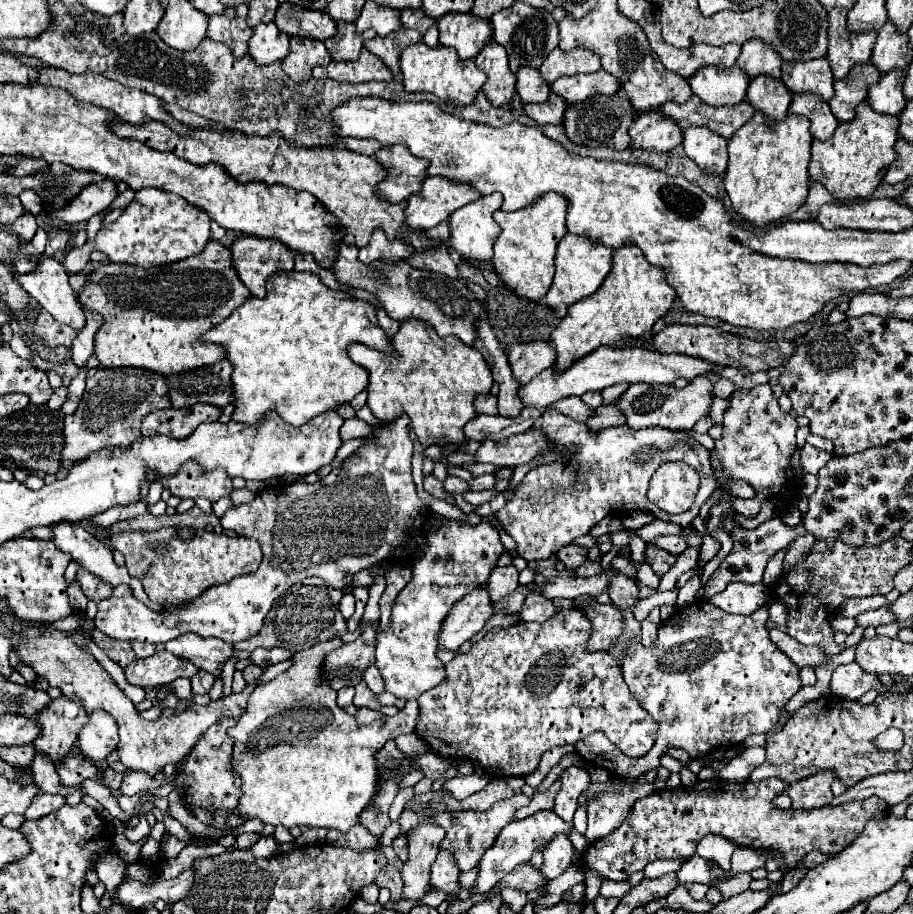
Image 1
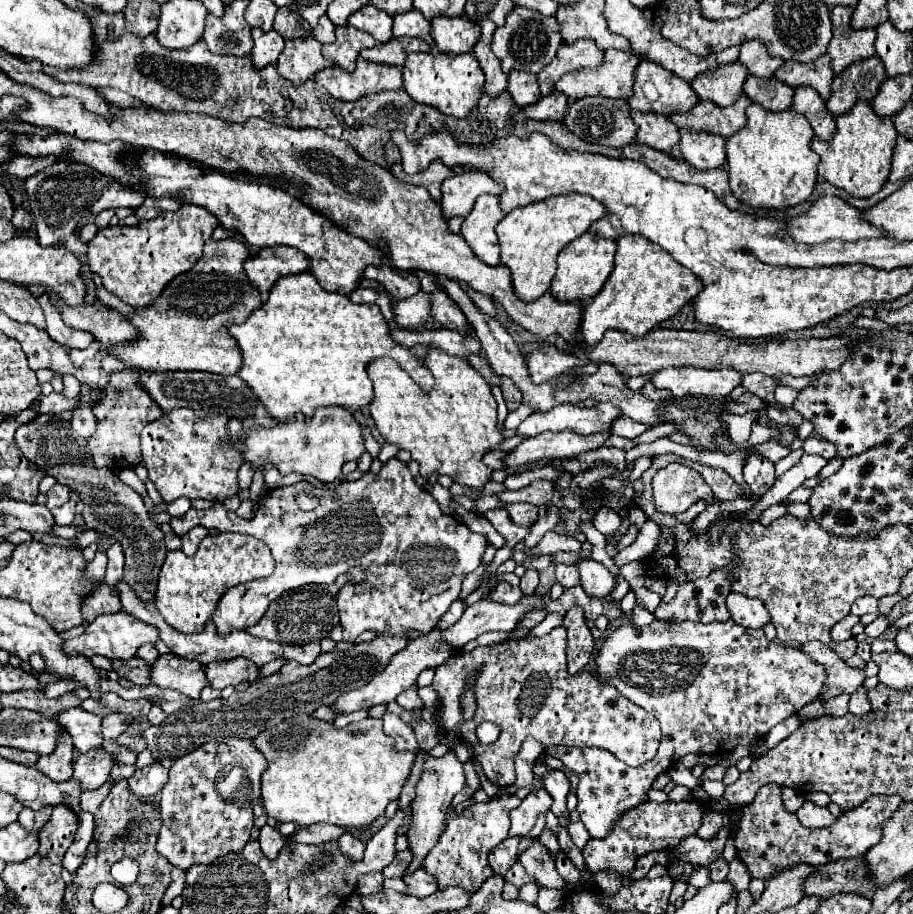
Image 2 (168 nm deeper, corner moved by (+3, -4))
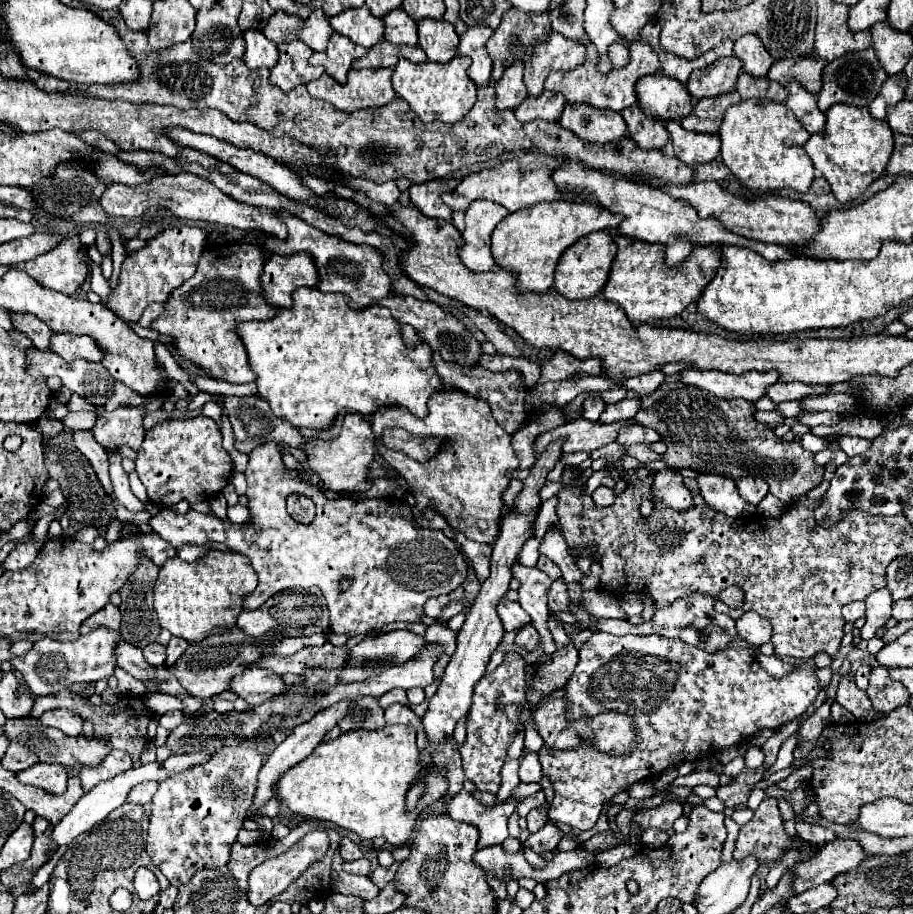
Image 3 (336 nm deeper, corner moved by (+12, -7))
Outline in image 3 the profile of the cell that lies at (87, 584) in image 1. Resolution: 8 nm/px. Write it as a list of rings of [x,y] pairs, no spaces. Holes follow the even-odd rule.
[[[107,603],[107,607],[103,607],[101,611],[97,611],[95,615],[91,615],[91,619],[87,619],[83,625],[81,625],[81,633],[91,633],[95,631],[95,627],[107,627],[107,629],[113,629],[117,631],[119,629],[119,623],[121,623],[121,613],[115,605]]]

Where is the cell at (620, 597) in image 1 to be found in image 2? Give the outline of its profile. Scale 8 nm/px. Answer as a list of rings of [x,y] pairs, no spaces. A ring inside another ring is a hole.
[[[588,558],[588,560],[580,560],[576,566],[580,570],[580,584],[588,596],[604,598],[604,600],[612,598],[616,576],[604,564]]]

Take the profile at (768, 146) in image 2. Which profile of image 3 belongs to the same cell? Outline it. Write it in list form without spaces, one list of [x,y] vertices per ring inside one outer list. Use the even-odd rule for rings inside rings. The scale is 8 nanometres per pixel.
[[[741,101],[727,107],[723,123],[719,127],[721,135],[721,157],[723,163],[733,171],[733,175],[753,193],[795,189],[805,193],[811,187],[813,163],[805,153],[803,145],[811,137],[801,123],[797,123],[791,109],[775,101]]]

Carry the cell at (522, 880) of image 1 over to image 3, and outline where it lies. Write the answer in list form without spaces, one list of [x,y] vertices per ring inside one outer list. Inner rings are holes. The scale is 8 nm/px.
[[[549,821],[543,829],[539,829],[537,833],[533,833],[533,835],[529,835],[529,839],[525,841],[525,845],[529,845],[535,853],[545,853],[545,851],[549,851],[549,849],[555,849],[557,847],[557,843],[561,841],[561,831],[559,831],[559,827],[553,823],[553,821]]]

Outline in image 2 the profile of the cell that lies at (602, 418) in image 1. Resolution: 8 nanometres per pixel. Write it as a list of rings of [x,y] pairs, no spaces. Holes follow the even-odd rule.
[[[620,416],[620,420],[614,420],[612,422],[612,434],[618,434],[618,436],[626,436],[626,438],[636,438],[640,436],[648,426],[646,424],[640,424],[640,422],[634,422],[634,420],[628,420],[628,416]]]

